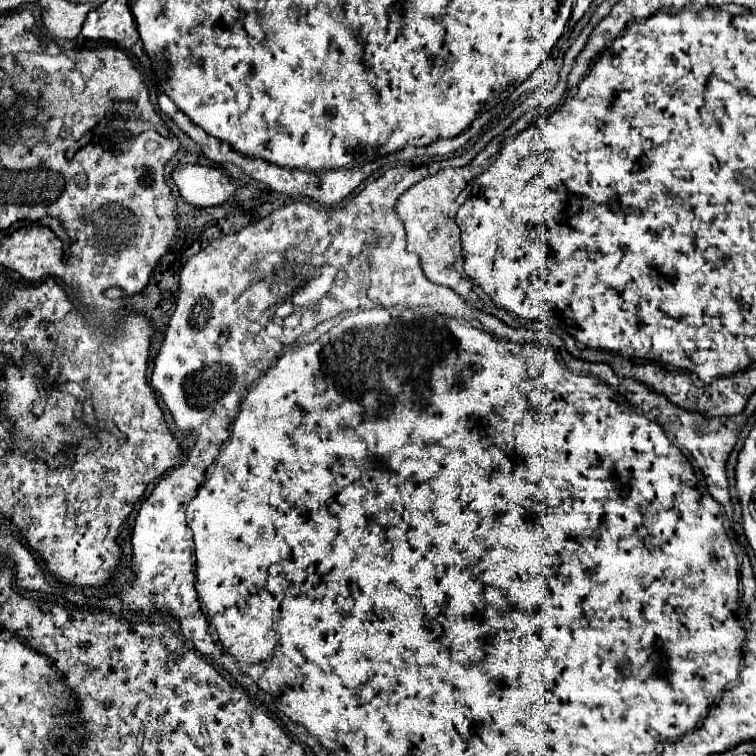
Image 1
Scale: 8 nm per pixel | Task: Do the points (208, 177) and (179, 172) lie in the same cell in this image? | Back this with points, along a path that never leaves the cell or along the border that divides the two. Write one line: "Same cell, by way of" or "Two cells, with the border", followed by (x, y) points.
Same cell, by way of (195, 183)

